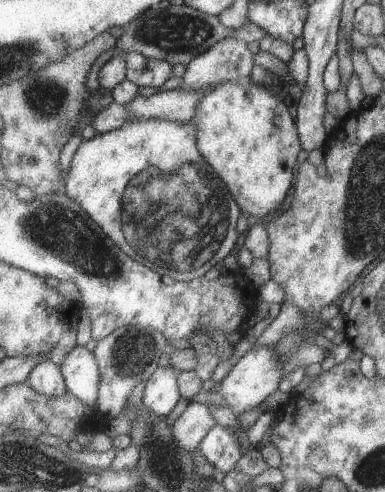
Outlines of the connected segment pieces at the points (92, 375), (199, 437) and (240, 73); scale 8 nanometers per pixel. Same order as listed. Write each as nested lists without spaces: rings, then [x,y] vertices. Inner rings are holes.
[[[79,346],[64,362],[63,368],[70,391],[84,404],[97,406],[102,374],[99,373],[95,354],[86,346]]]
[[[190,401],[186,411],[171,426],[172,441],[186,452],[196,451],[208,430],[216,424],[208,404]]]
[[[228,36],[187,65],[180,88],[192,92],[224,80],[249,79],[255,66],[254,56],[246,43]]]

